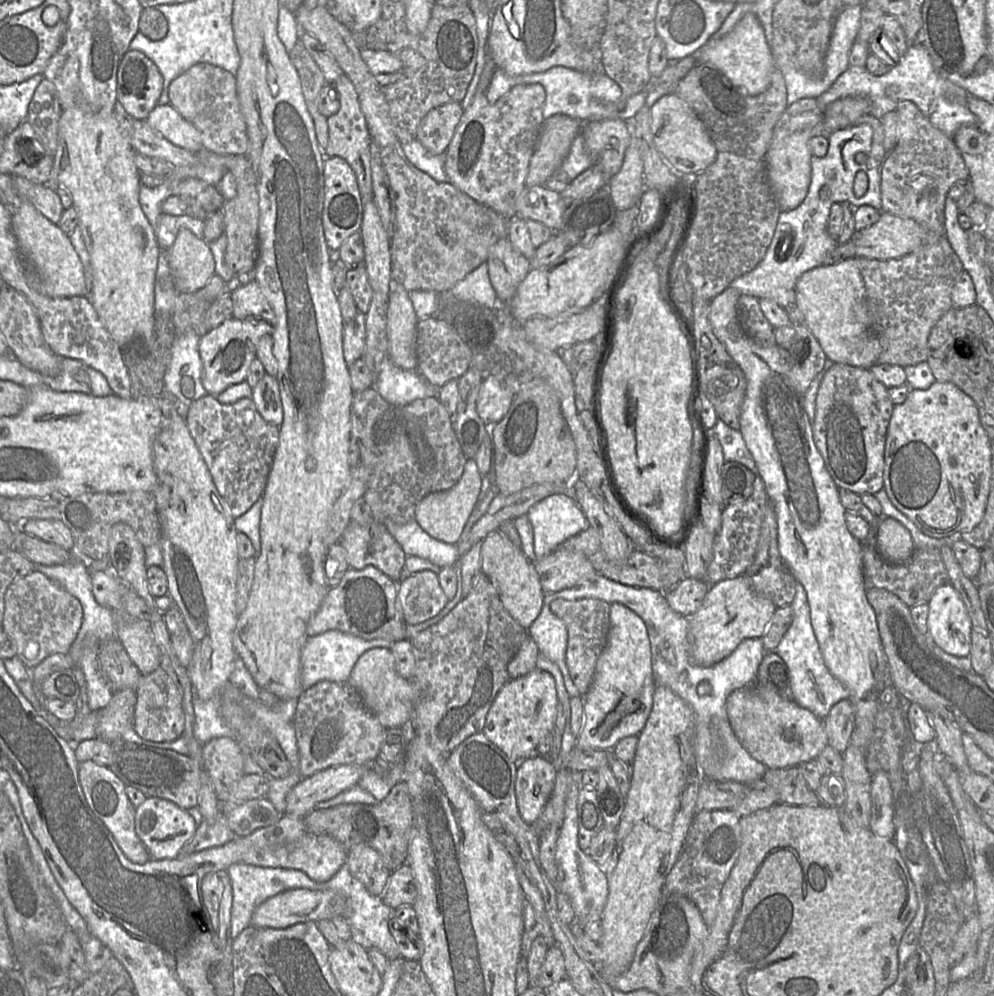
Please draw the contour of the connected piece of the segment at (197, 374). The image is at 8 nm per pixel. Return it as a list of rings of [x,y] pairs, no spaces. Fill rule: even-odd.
[[[184,330],[177,335],[171,348],[171,359],[164,376],[164,393],[161,395],[173,395],[177,398],[175,401],[175,410],[183,418],[186,418],[189,407],[207,394],[202,384],[203,363],[199,354],[200,338],[194,330]]]

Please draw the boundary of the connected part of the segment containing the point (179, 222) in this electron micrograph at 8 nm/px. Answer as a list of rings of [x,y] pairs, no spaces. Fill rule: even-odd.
[[[161,213],[156,228],[156,238],[161,249],[167,250],[177,238],[180,229],[186,228],[195,236],[203,238],[204,221],[188,215],[174,216]]]

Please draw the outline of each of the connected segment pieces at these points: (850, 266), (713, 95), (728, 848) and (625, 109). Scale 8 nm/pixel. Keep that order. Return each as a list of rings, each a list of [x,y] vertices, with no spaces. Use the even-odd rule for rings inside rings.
[[[857,257],[803,273],[796,282],[795,304],[829,360],[865,369],[878,363],[883,348],[872,331],[865,284]]]
[[[697,63],[679,81],[675,94],[683,99],[703,122],[717,152],[730,152],[754,160],[765,158],[772,141],[774,127],[788,106],[784,76],[778,67],[772,73],[768,89],[759,95],[752,96],[734,85],[721,70],[712,64]]]
[[[728,810],[697,812],[683,849],[662,887],[662,894],[676,892],[690,899],[708,927],[716,919],[722,887],[740,854],[740,818],[735,812]]]
[[[554,66],[544,72],[518,76],[510,76],[502,69],[496,68],[487,91],[487,98],[490,103],[495,103],[515,85],[532,83],[543,85],[546,91],[544,120],[555,114],[565,114],[582,122],[617,118],[627,120],[633,118],[646,105],[649,93],[648,90],[643,90],[626,95],[620,85],[605,73],[588,75],[568,67]]]

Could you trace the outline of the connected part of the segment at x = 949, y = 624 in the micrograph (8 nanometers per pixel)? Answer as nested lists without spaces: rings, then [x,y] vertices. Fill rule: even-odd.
[[[951,584],[935,589],[928,601],[928,635],[942,650],[957,657],[970,653],[971,619]]]

